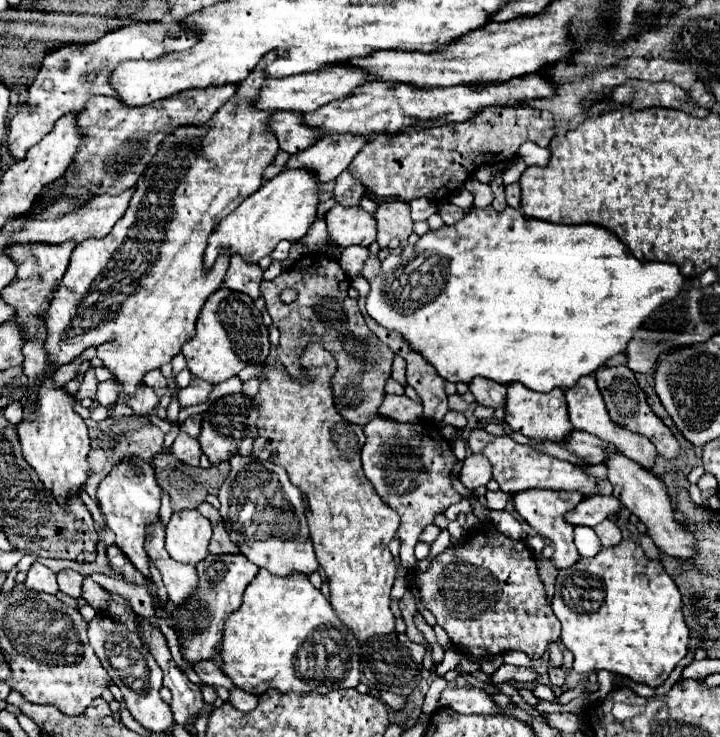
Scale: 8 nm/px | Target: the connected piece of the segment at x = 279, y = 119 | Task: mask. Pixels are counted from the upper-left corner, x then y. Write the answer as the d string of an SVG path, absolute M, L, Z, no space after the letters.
M272 112L268 118L268 132L272 132L280 148L288 154L302 152L316 142L316 132L302 124L302 116L296 112Z

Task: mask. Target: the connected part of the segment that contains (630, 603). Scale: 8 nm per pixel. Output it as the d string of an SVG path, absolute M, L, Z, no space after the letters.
M622 540L618 546L602 548L598 556L580 558L570 570L562 570L556 578L552 610L562 624L560 640L574 654L574 670L580 674L608 670L626 676L632 682L656 688L666 682L676 664L686 656L690 630L682 616L682 596L664 566L648 560L644 550L632 540Z

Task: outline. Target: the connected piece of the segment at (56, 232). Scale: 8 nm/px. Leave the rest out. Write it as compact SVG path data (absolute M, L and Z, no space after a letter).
M128 188L126 192L118 194L118 196L96 196L92 200L88 200L84 206L80 206L78 210L72 210L68 214L62 214L62 216L56 216L56 218L46 218L42 220L40 216L30 216L26 214L28 222L22 226L22 230L14 232L10 236L10 244L62 244L62 242L82 242L86 238L104 238L112 226L124 216L126 208L128 208L128 202L134 194L134 188Z

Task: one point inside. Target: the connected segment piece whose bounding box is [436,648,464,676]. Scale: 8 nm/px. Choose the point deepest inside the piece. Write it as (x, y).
(452, 658)

